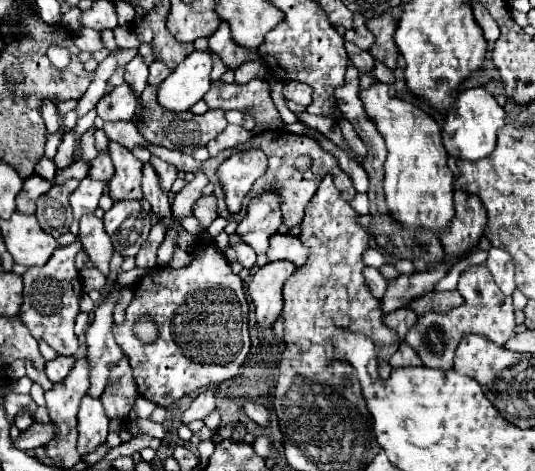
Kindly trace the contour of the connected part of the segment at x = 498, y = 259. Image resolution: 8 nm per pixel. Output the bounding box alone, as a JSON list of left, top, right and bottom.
[486,249,514,297]

